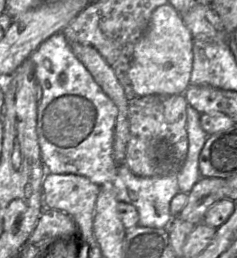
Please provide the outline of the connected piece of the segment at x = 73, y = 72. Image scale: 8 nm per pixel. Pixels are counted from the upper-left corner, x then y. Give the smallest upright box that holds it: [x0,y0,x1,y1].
[29,32,180,228]

